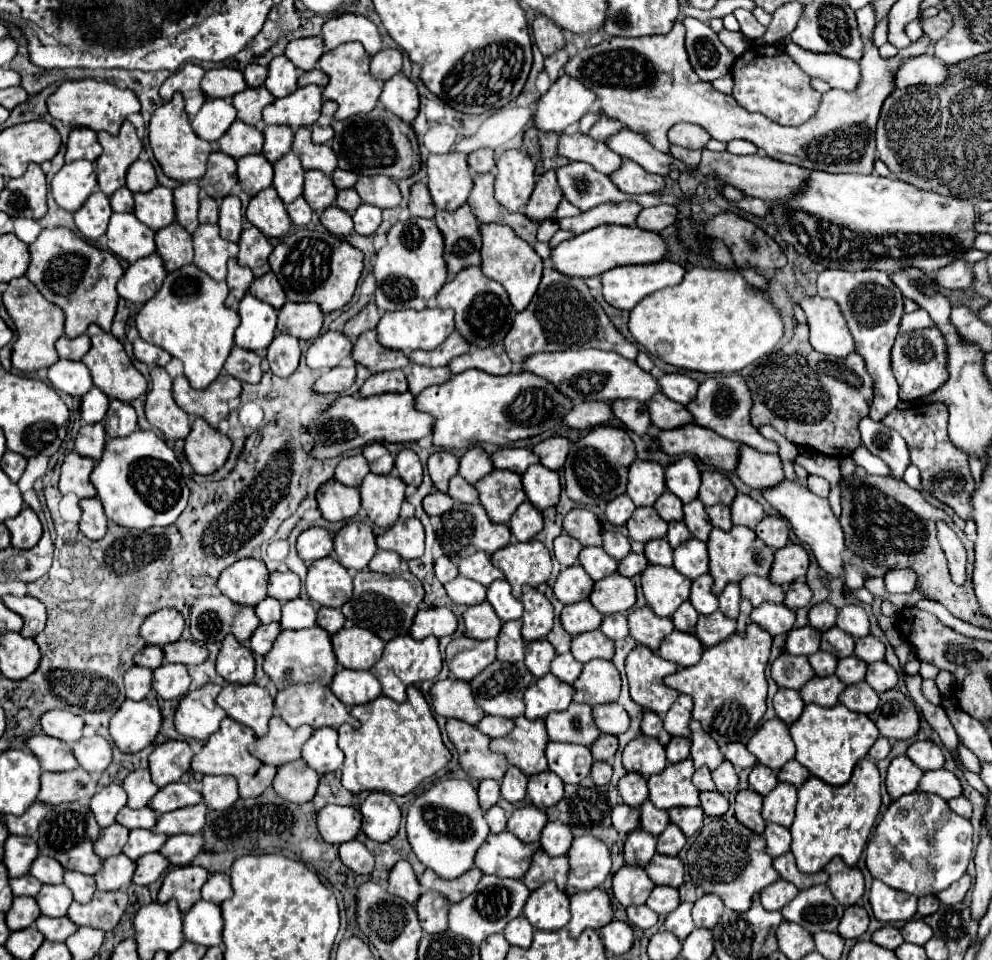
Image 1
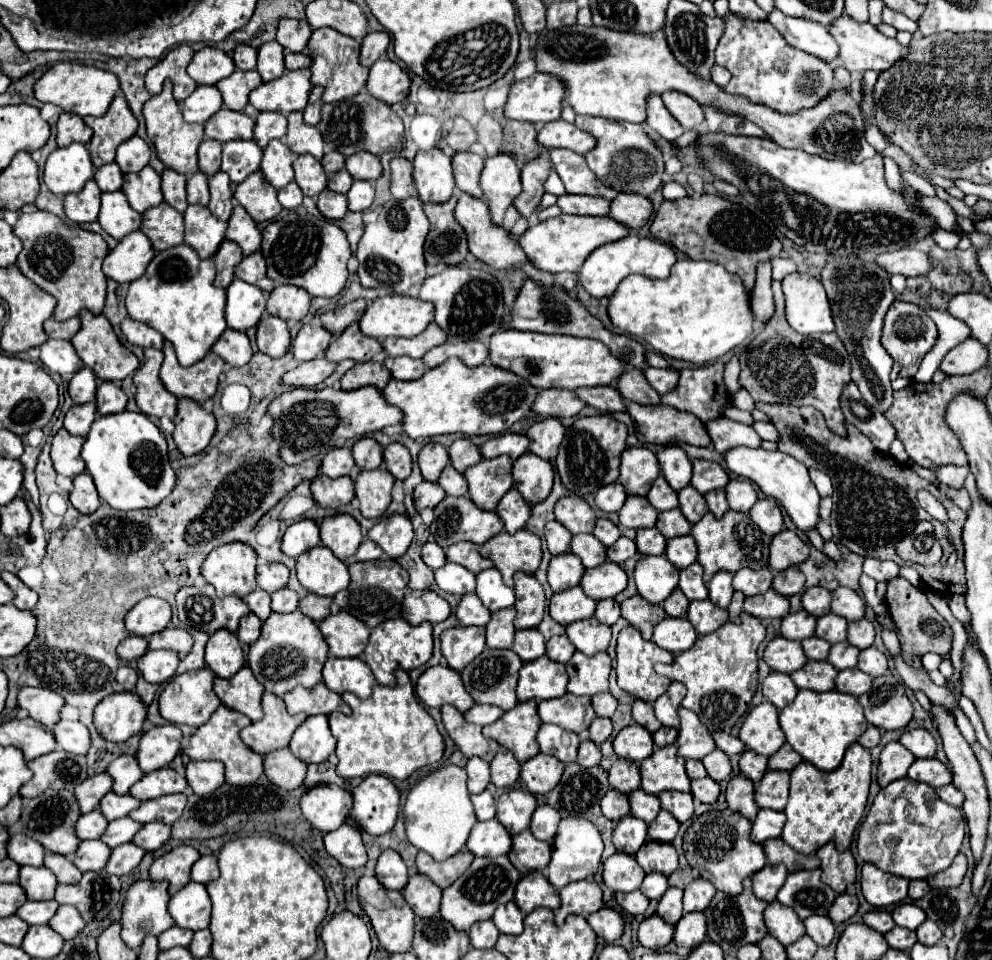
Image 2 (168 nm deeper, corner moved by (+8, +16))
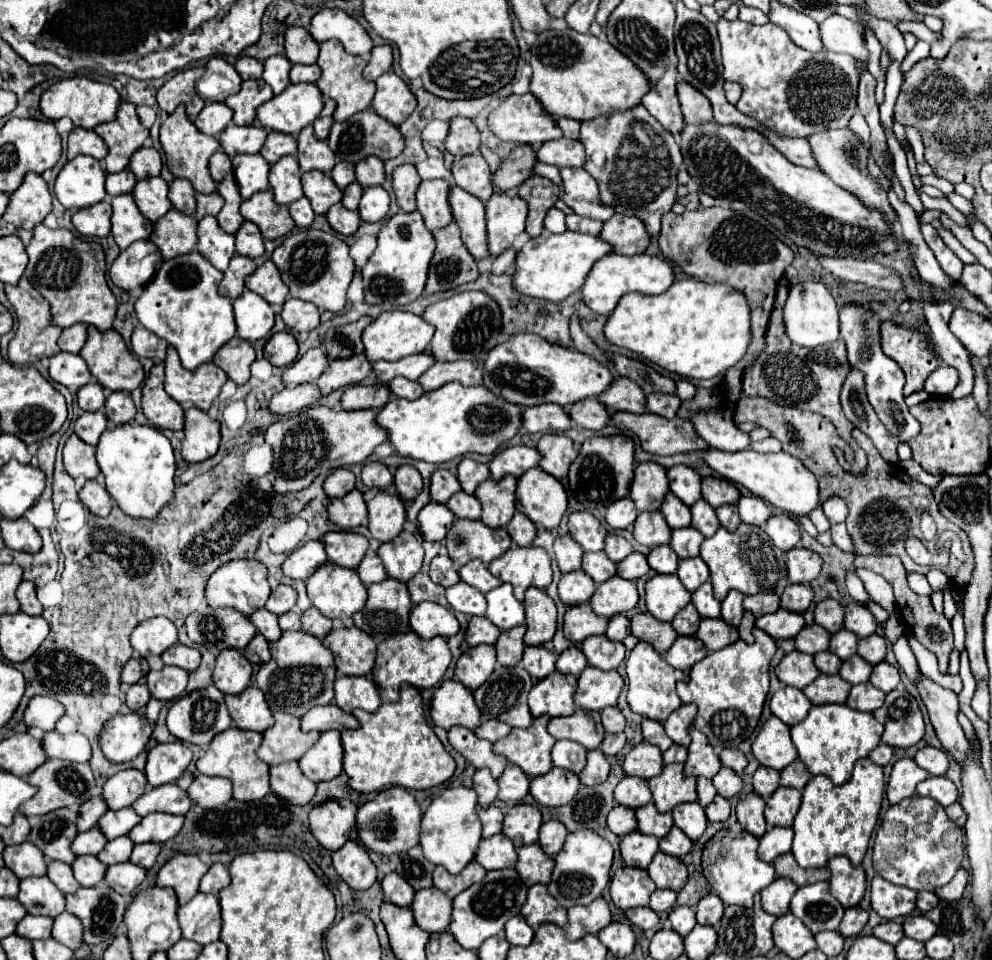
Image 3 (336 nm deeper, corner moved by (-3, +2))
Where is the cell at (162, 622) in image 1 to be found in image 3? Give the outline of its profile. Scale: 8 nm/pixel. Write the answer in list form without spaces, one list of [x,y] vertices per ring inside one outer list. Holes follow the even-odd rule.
[[[164,616],[150,618],[150,620],[142,622],[140,626],[134,628],[132,638],[130,638],[134,652],[138,656],[142,656],[142,658],[148,658],[152,654],[160,656],[176,640],[178,640],[176,626],[168,618],[164,618]]]

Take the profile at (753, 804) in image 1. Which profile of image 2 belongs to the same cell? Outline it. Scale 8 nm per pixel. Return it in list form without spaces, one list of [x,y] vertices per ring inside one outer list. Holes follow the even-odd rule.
[[[741,774],[739,776],[733,776],[729,780],[729,784],[727,784],[725,798],[727,798],[727,804],[729,804],[729,808],[733,812],[743,814],[751,822],[755,820],[755,816],[759,812],[759,806],[753,800],[753,782],[751,780],[747,780]]]

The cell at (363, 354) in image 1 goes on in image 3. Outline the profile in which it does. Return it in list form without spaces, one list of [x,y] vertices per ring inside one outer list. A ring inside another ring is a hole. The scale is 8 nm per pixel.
[[[356,354],[348,360],[332,360],[330,366],[322,372],[322,378],[318,378],[318,388],[324,396],[328,396],[342,386],[360,384],[366,376],[370,376],[370,372],[372,364],[366,360],[364,354]]]

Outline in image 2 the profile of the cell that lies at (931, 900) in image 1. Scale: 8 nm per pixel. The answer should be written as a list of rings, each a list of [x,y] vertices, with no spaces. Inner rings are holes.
[[[913,880],[909,882],[909,898],[911,900],[919,900],[929,892],[929,884],[927,880]]]

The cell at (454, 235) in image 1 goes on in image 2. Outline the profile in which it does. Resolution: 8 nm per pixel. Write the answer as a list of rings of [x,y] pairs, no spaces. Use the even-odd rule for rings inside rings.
[[[457,192],[443,204],[423,204],[431,222],[431,230],[425,240],[425,260],[429,266],[461,264],[469,252],[463,226],[455,220],[455,204]]]

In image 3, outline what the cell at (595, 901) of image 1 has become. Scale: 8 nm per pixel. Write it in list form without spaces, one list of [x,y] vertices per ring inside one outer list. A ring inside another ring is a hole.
[[[600,896],[590,906],[568,908],[568,940],[580,940],[586,934],[598,934],[604,926],[610,924],[610,908]]]

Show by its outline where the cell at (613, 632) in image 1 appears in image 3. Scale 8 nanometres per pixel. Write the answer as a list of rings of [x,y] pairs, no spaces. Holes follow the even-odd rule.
[[[616,614],[610,618],[608,622],[608,630],[606,636],[610,640],[624,640],[630,634],[630,620],[624,614]]]

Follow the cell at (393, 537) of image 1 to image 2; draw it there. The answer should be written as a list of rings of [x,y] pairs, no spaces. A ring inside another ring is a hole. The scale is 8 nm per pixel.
[[[393,514],[379,520],[367,536],[377,542],[389,558],[399,558],[407,552],[413,540],[413,526],[405,514]]]

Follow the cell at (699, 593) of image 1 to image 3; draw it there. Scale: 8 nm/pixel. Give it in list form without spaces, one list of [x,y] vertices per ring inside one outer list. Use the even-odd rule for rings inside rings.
[[[706,582],[702,584],[694,594],[692,594],[692,604],[704,618],[720,618],[720,602],[712,594],[712,584]]]

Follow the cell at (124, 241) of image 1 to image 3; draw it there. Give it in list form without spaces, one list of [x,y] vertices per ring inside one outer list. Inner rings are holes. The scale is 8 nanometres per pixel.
[[[130,194],[112,198],[112,236],[120,250],[126,250],[132,242],[148,240],[152,234],[152,222],[146,220]]]

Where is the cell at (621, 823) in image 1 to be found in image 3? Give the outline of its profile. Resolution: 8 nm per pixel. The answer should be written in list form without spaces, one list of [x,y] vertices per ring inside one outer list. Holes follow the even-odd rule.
[[[616,806],[614,810],[610,810],[606,822],[608,822],[610,830],[618,836],[630,834],[636,830],[636,814],[628,806]]]

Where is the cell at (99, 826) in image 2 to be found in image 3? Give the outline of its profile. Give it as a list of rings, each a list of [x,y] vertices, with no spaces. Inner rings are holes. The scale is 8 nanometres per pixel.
[[[94,826],[88,832],[80,832],[74,842],[72,842],[72,850],[76,856],[84,856],[84,854],[98,854],[104,846],[106,846],[106,838],[100,832],[98,826]]]

